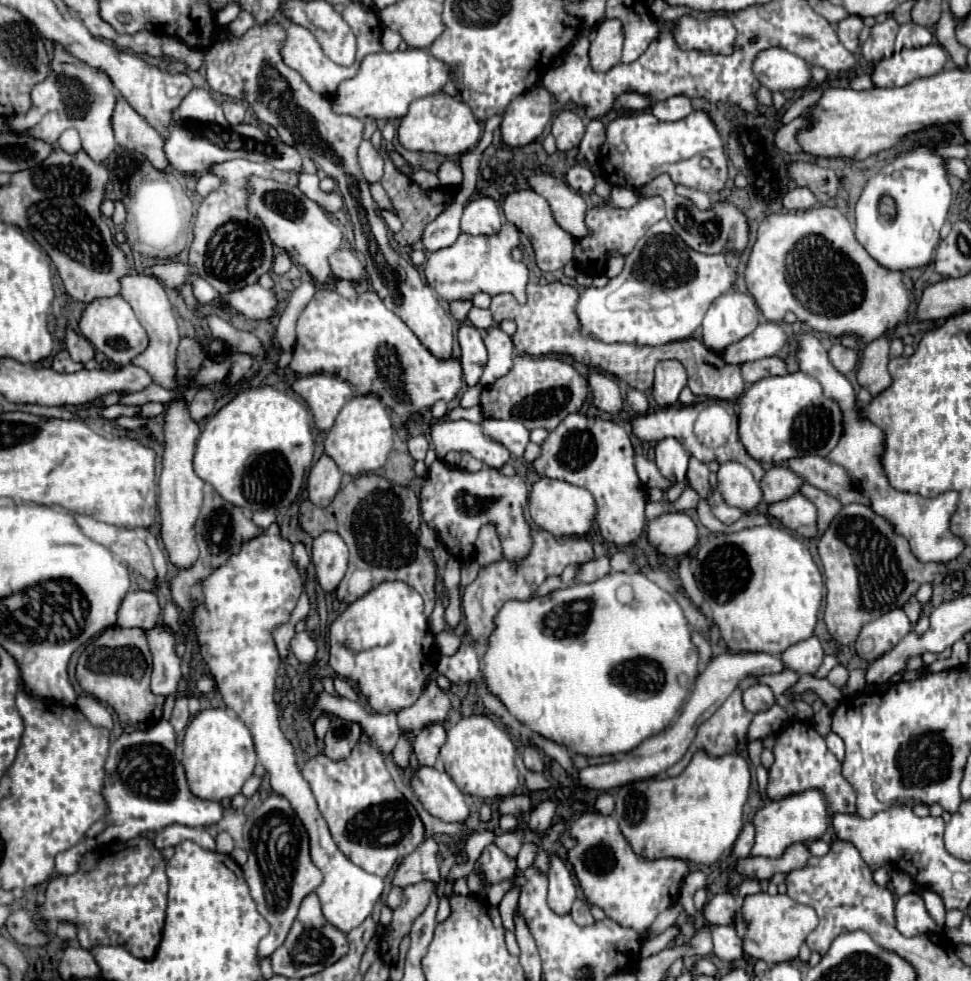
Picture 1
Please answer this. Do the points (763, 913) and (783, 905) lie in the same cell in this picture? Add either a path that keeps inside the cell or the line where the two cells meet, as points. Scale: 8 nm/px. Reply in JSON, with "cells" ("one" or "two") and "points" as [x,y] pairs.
{"cells":"one","points":[[773,910]]}

